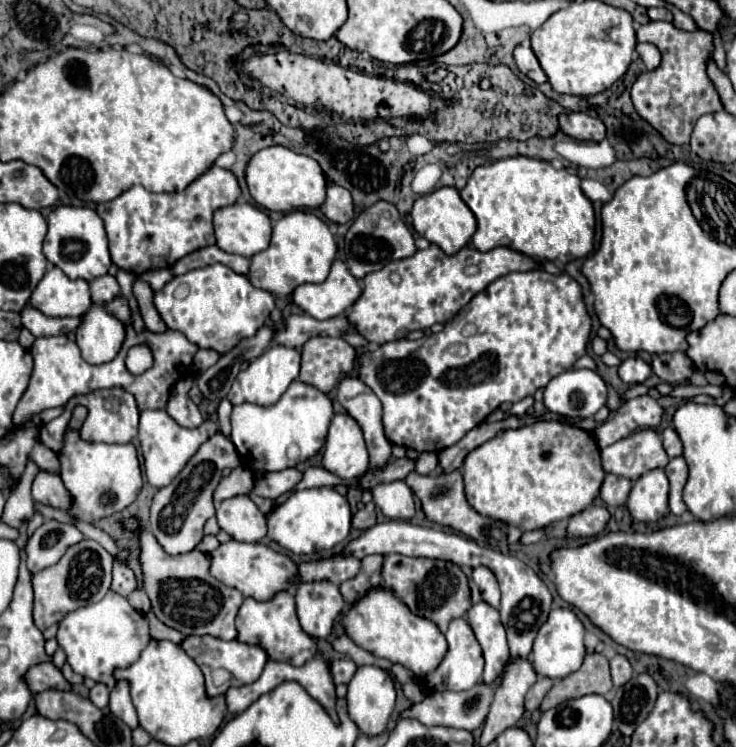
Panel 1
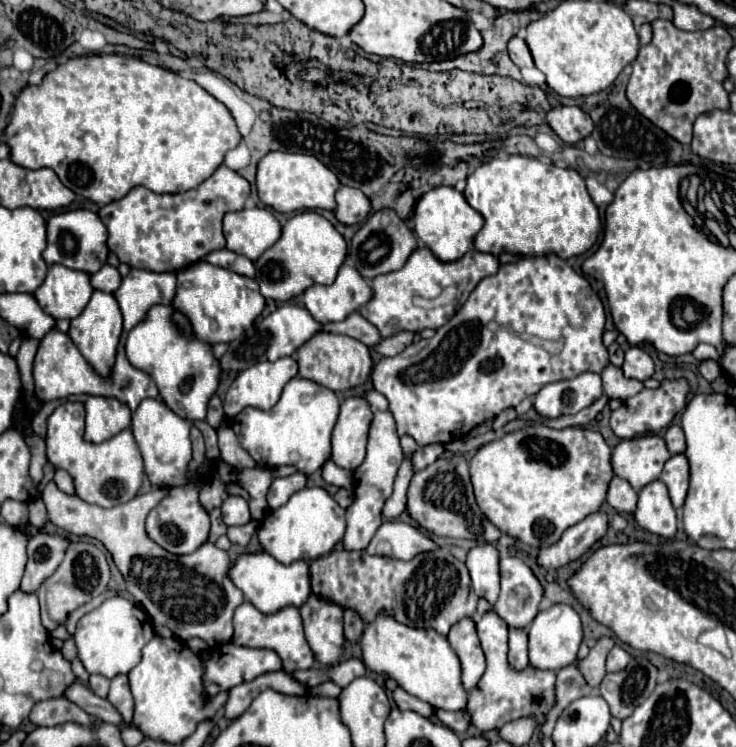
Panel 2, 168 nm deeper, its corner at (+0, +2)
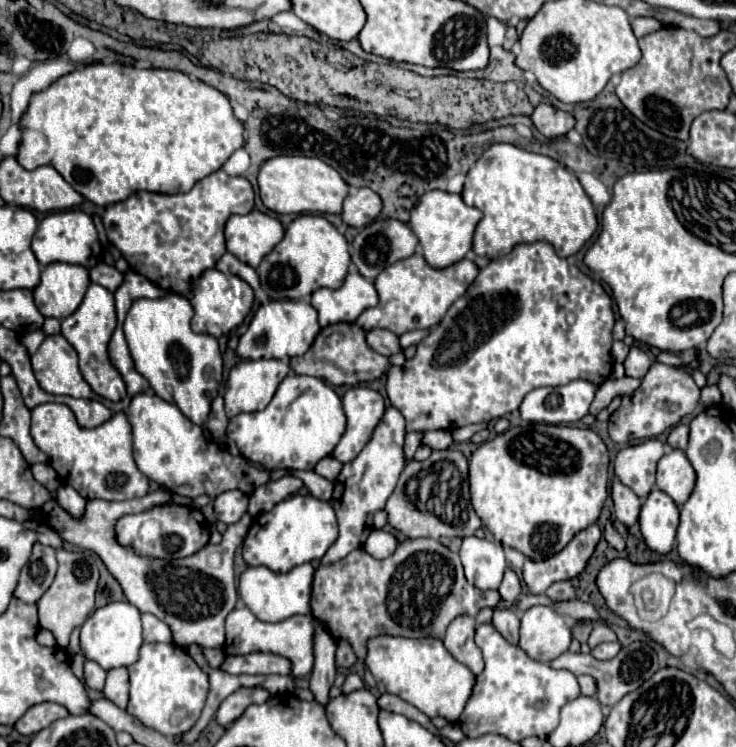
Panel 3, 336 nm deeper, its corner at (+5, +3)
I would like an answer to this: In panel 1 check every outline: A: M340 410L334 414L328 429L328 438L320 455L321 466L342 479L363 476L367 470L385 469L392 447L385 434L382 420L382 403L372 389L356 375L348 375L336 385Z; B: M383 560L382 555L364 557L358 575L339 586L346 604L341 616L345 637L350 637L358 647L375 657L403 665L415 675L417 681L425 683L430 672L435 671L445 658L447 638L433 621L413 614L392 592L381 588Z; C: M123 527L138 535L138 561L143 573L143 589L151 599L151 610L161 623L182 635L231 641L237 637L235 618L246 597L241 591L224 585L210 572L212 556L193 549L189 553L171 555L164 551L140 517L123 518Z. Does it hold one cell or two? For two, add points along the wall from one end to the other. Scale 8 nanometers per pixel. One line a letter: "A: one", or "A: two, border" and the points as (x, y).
A: two, border (342, 410), (358, 424), (362, 431), (368, 454), (368, 469)
B: two, border (379, 586), (366, 592), (355, 602), (346, 606)
C: one

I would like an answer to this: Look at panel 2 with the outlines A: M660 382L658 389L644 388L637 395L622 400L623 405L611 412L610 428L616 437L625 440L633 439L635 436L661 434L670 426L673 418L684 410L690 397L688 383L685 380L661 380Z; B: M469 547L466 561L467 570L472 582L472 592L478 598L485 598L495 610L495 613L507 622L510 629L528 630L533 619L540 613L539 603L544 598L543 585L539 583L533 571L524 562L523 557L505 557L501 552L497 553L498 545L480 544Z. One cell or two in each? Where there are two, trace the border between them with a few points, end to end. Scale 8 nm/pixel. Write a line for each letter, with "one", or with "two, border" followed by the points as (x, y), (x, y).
A: one
B: two, border (502, 554), (498, 558), (499, 592), (494, 606)

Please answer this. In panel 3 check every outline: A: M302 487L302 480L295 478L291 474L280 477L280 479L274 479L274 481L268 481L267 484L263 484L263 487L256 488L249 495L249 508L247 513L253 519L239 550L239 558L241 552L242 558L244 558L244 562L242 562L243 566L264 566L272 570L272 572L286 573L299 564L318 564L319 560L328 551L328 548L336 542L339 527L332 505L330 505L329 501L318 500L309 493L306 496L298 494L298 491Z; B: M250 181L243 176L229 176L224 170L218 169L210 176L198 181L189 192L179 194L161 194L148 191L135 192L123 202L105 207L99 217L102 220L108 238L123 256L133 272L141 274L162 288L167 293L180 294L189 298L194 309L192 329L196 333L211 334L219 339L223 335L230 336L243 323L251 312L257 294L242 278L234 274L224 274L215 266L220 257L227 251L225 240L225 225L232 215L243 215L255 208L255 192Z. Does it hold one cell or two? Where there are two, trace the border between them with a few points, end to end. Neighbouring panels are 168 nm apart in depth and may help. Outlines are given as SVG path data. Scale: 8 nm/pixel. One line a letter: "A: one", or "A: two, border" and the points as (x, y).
A: two, border (297, 493), (281, 499), (267, 511), (253, 517)
B: two, border (214, 269), (207, 269), (193, 283), (190, 299)

